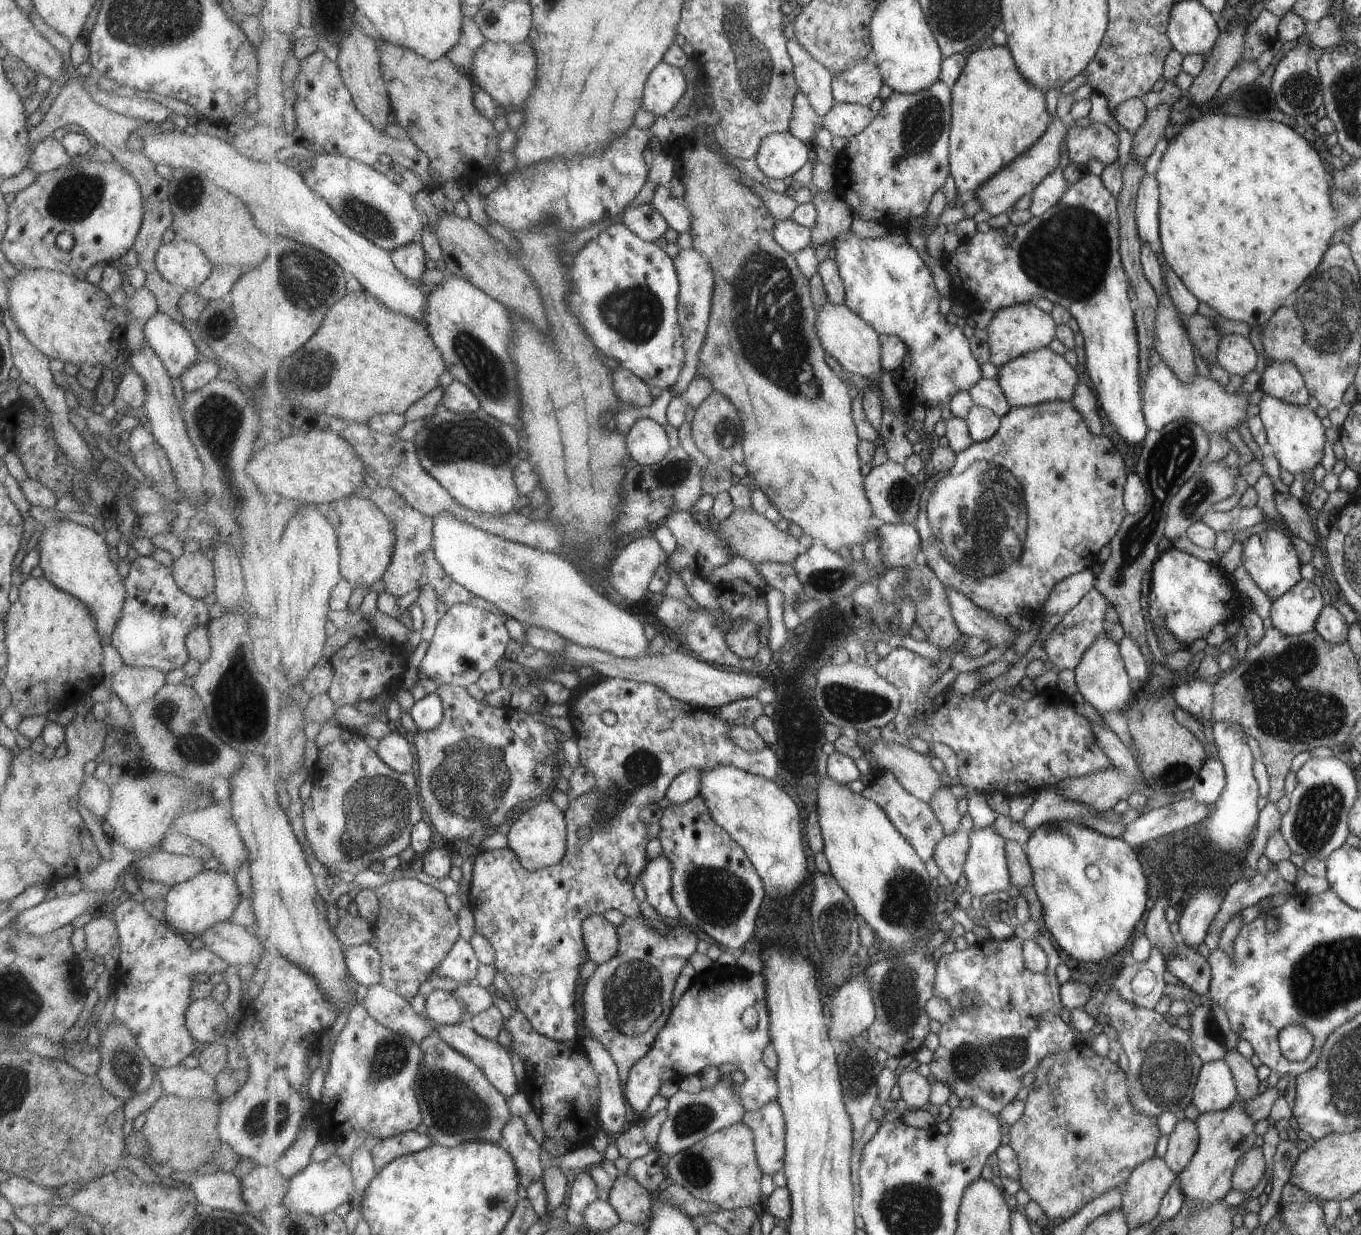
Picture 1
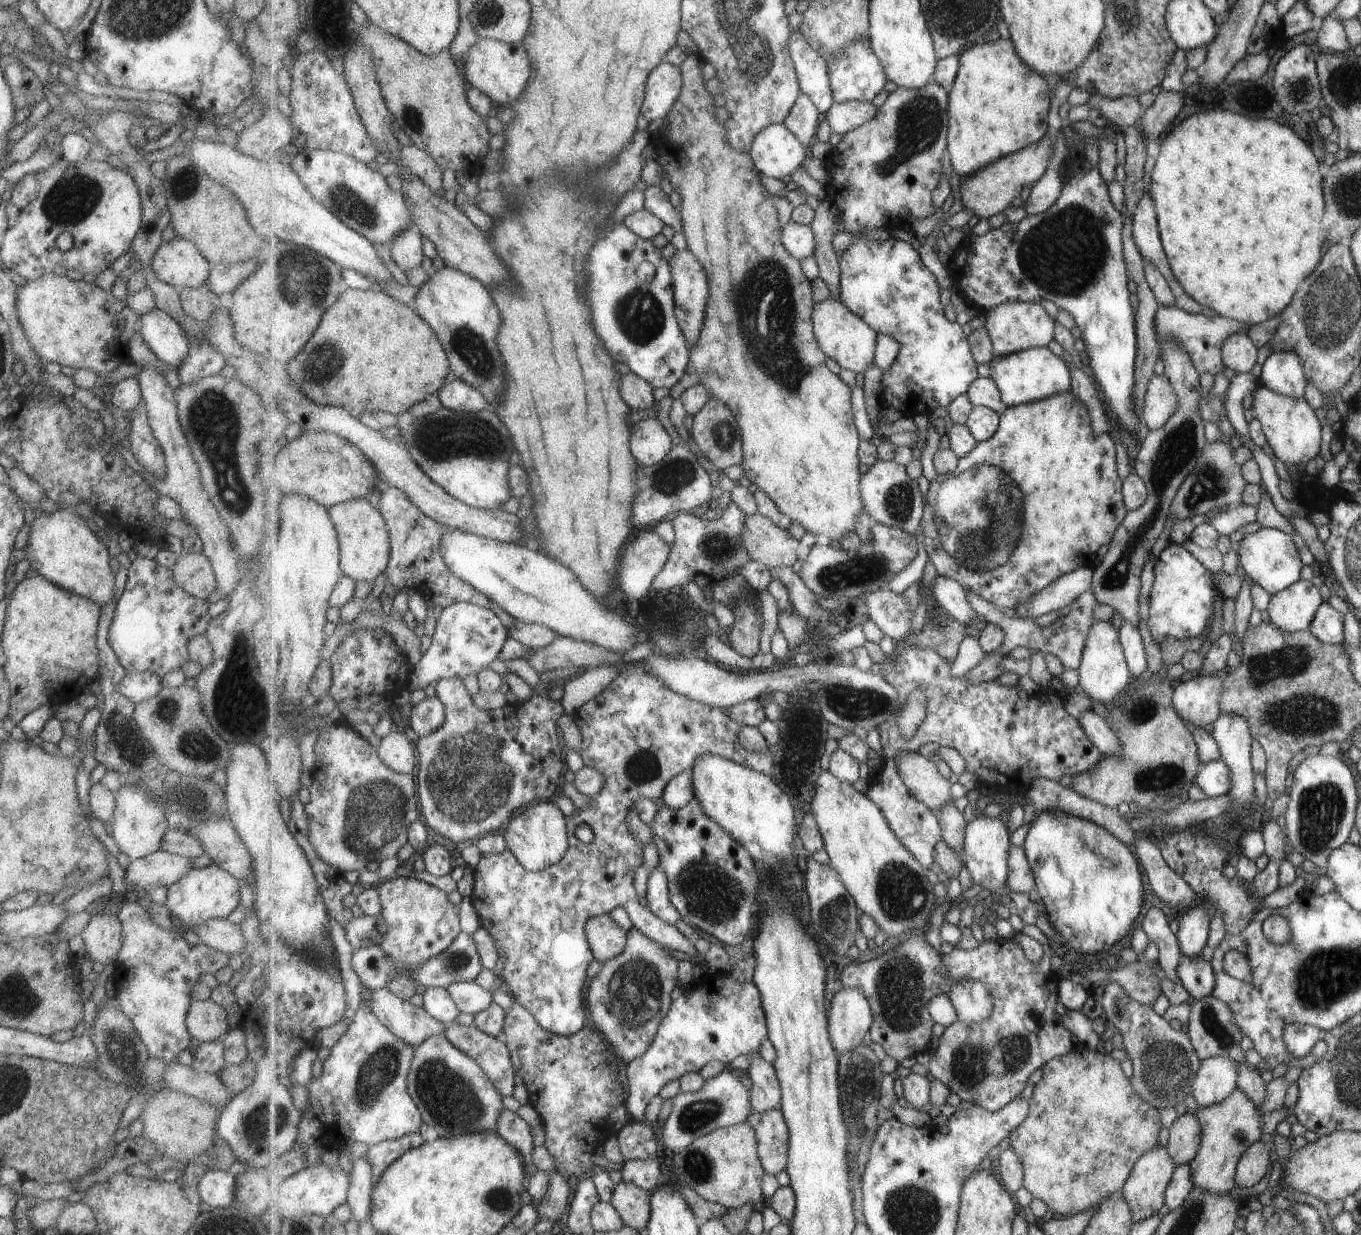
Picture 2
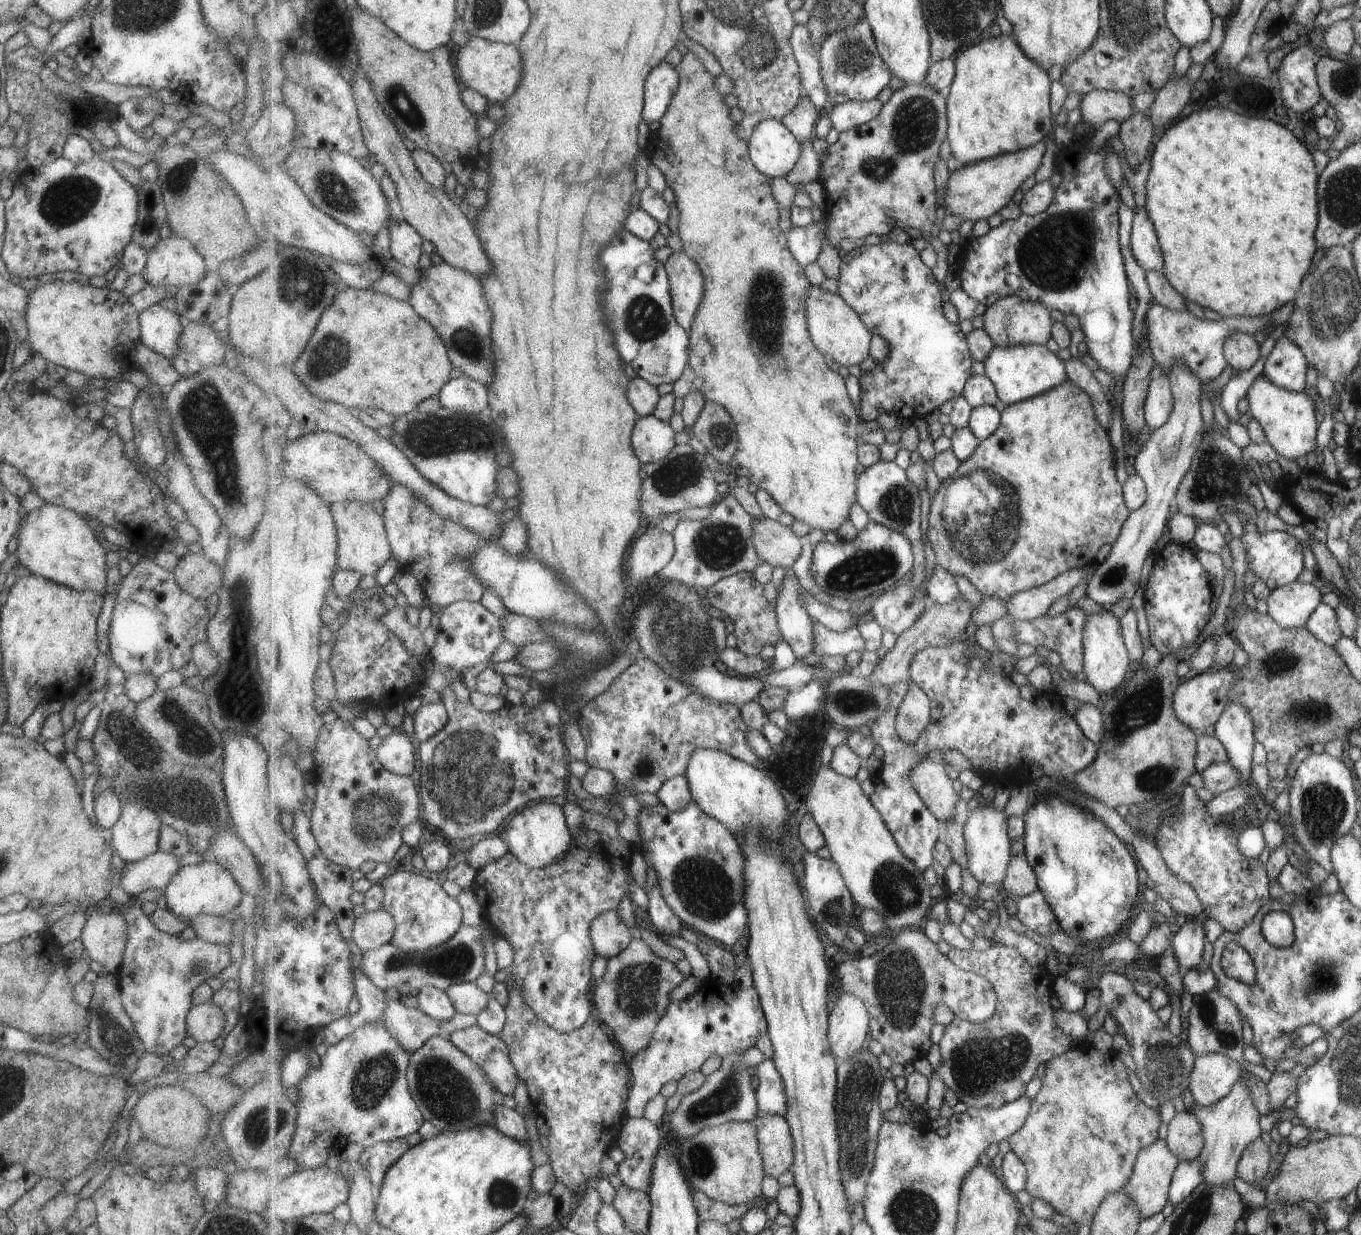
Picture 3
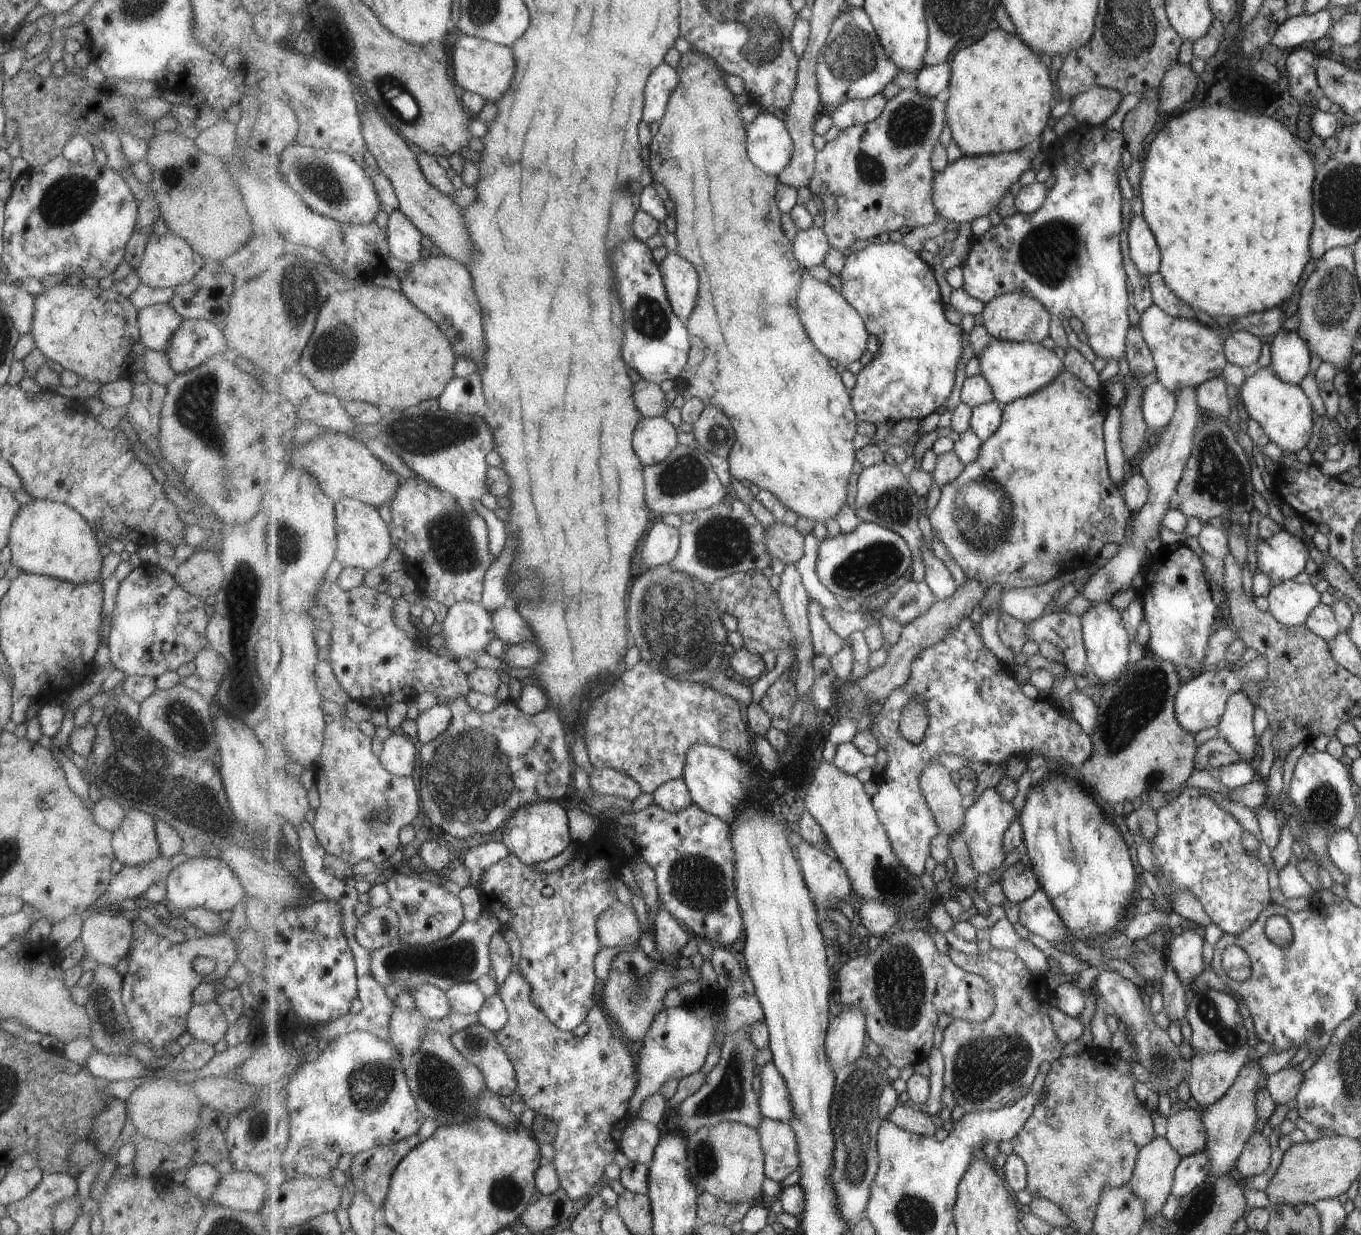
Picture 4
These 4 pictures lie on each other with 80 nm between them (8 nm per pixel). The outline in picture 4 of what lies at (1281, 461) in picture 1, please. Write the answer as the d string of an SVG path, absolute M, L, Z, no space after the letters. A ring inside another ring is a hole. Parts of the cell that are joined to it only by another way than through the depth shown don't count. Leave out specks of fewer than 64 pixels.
M1270 366L1259 367L1259 370L1245 375L1238 388L1238 397L1248 414L1249 419L1258 422L1267 438L1274 442L1283 453L1295 454L1303 448L1312 434L1311 405L1304 390L1299 385L1284 383Z

